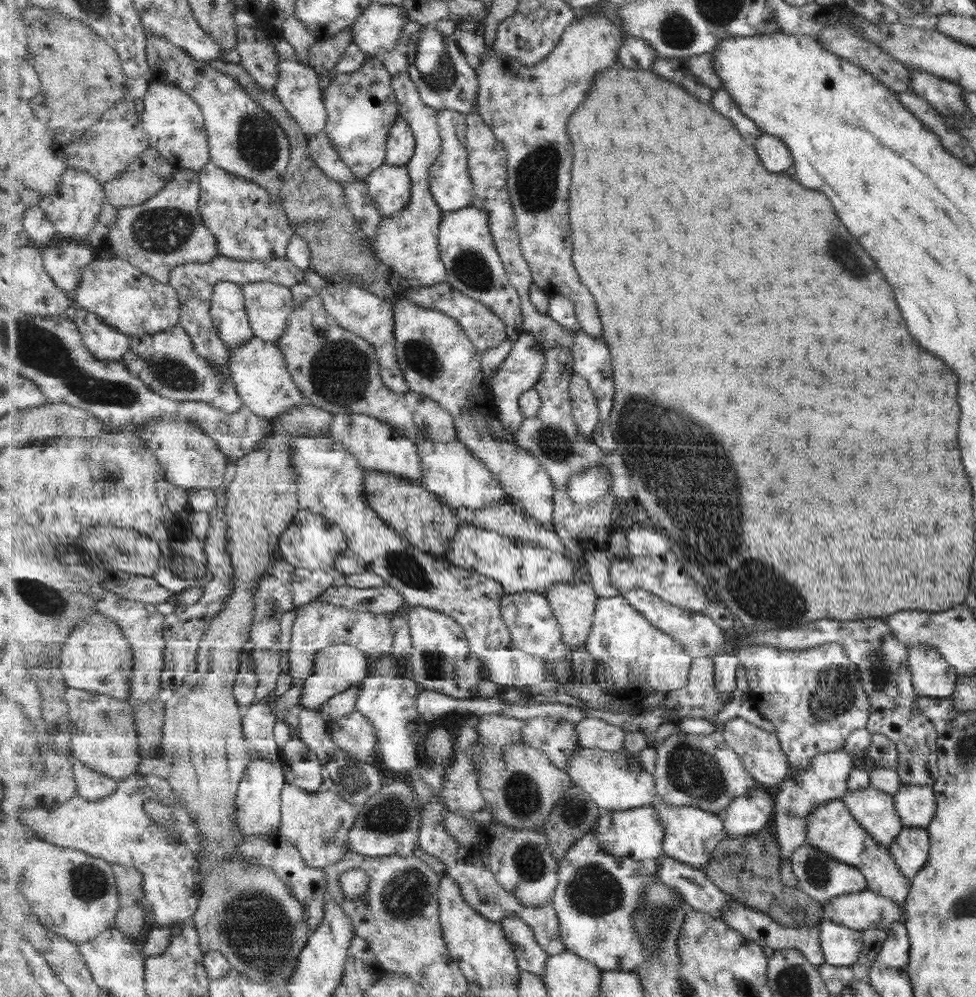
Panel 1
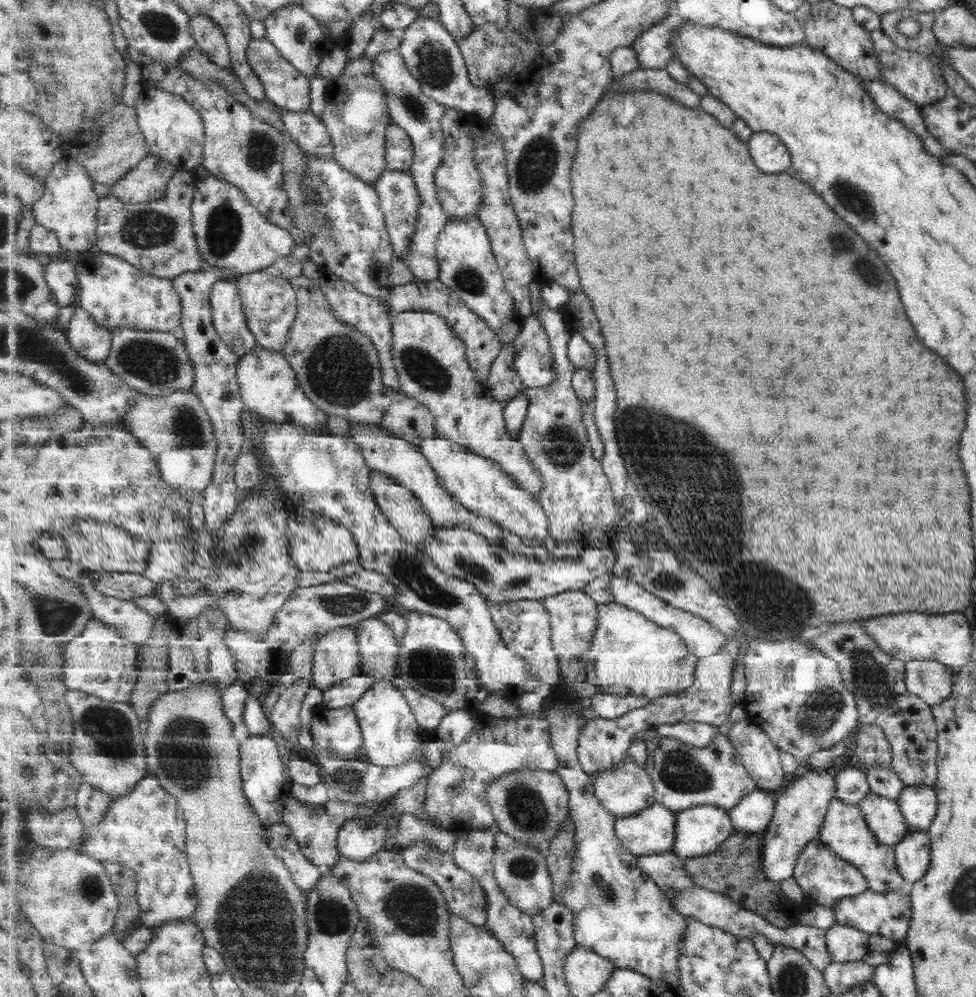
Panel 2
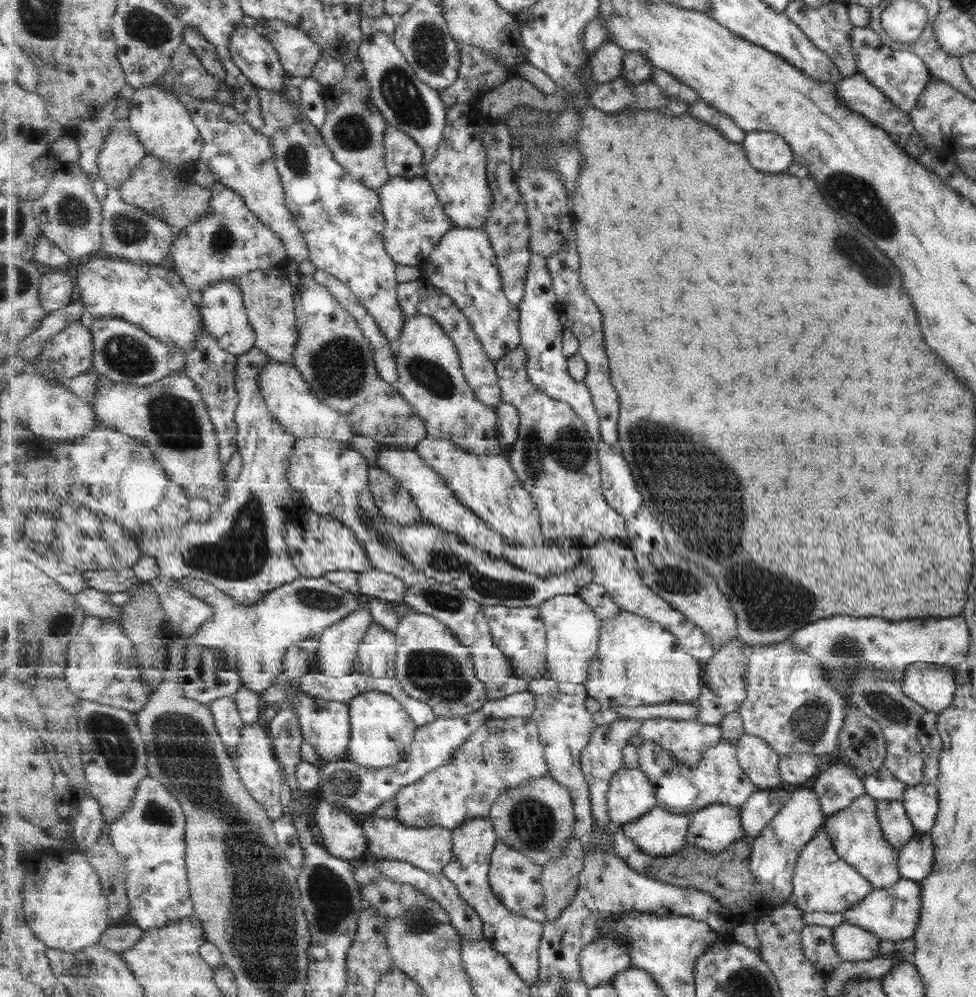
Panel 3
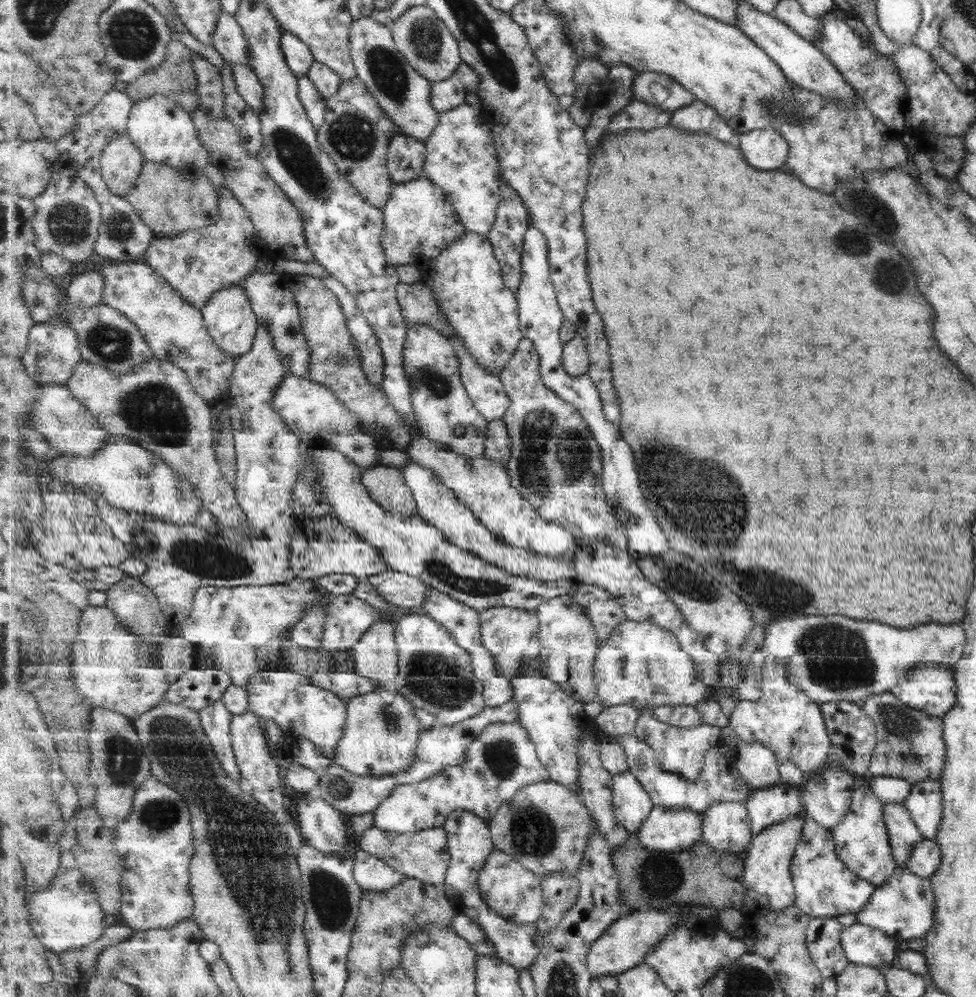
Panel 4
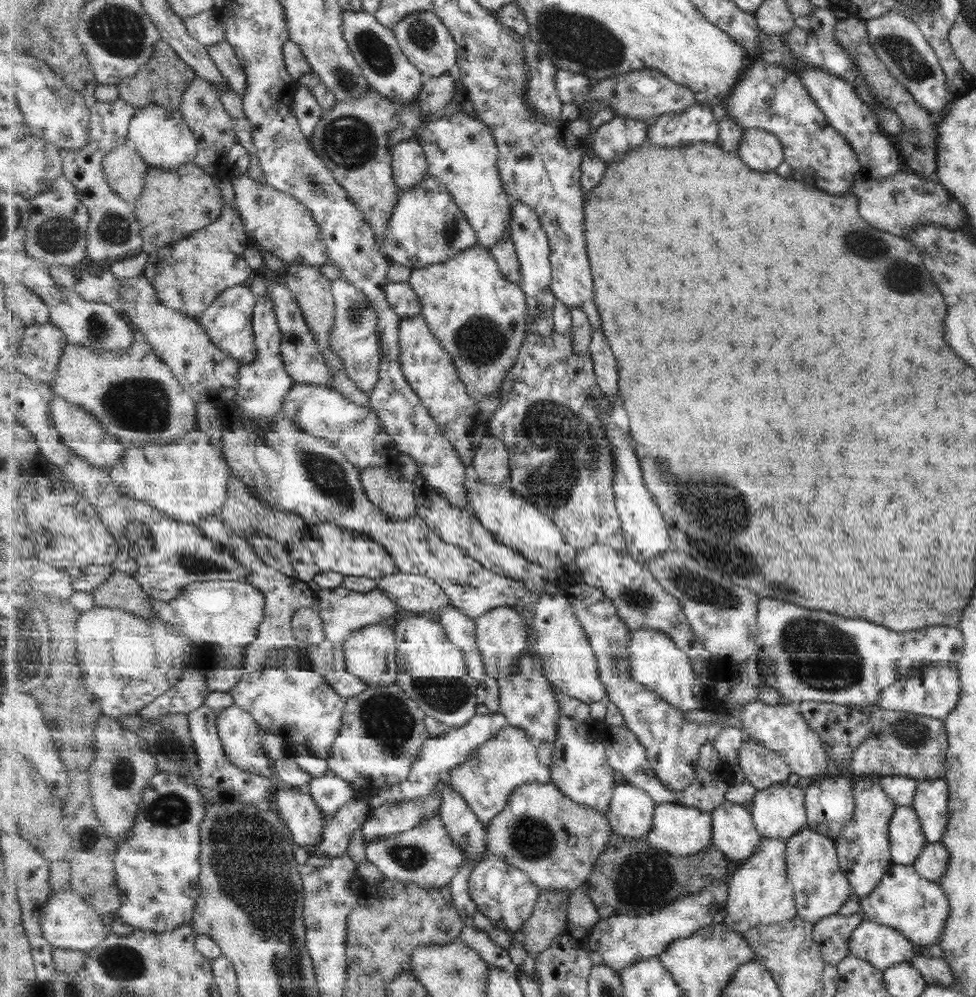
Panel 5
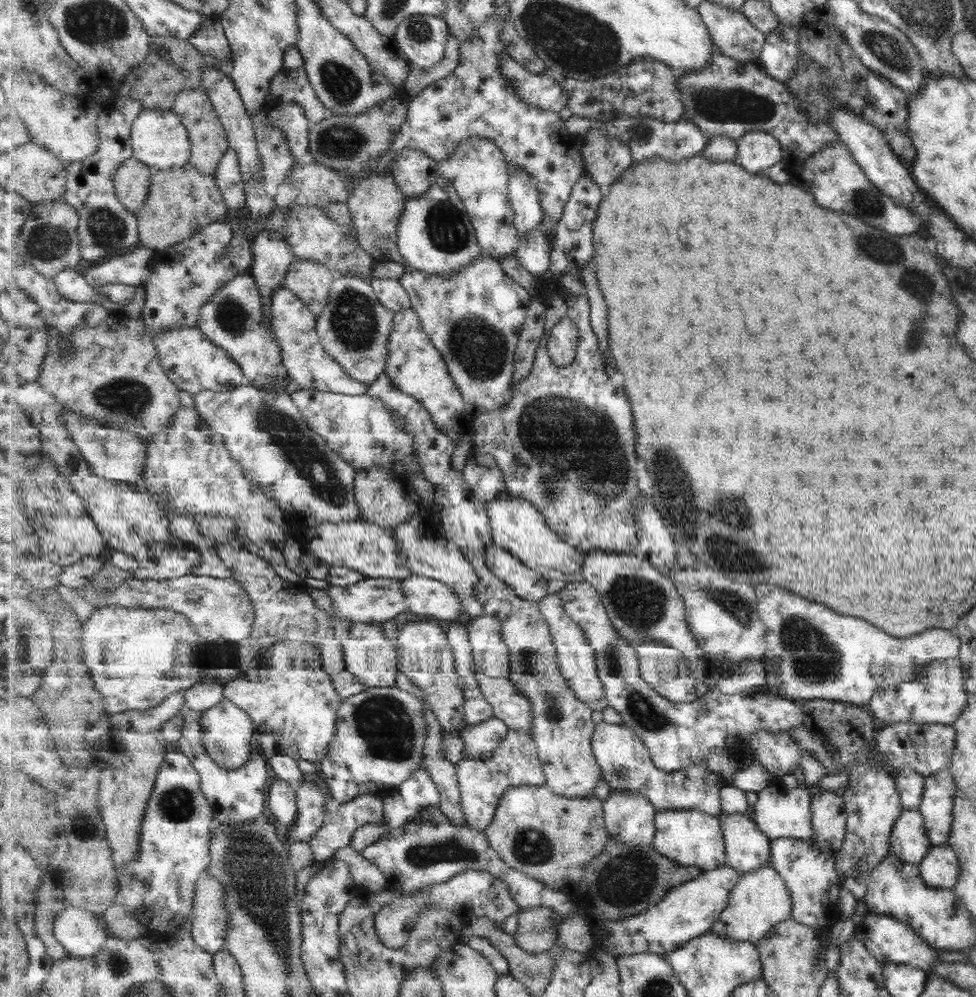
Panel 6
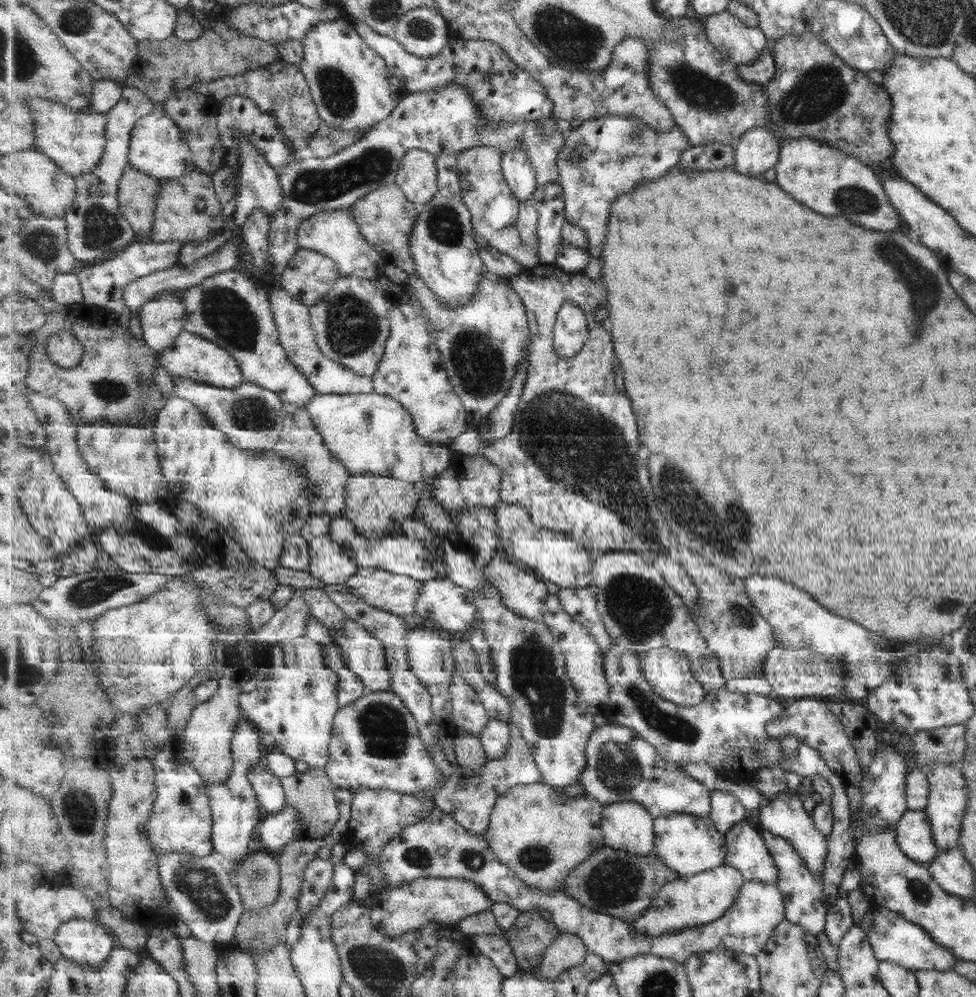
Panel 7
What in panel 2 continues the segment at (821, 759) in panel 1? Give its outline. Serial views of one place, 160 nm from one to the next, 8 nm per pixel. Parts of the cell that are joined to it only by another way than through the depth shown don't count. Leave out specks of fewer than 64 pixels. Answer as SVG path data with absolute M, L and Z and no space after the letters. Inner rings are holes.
M807 769L793 777L793 782L776 794L776 813L765 830L762 841L764 871L769 880L779 884L783 880L794 878L797 857L809 841L818 837L824 814L828 812L835 792L834 775L825 770L817 772Z

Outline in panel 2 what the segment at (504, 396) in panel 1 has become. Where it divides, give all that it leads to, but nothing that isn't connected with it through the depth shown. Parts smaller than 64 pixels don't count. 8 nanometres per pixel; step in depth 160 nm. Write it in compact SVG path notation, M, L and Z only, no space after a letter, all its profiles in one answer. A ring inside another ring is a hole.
M535 312L525 318L520 336L513 343L514 369L525 386L532 389L552 386L558 377L556 360L545 325Z

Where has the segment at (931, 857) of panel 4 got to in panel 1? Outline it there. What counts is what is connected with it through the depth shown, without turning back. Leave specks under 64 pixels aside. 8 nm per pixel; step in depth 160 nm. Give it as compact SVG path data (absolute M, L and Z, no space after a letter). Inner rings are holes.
M902 827L887 847L898 871L911 879L927 860L928 832L924 828Z

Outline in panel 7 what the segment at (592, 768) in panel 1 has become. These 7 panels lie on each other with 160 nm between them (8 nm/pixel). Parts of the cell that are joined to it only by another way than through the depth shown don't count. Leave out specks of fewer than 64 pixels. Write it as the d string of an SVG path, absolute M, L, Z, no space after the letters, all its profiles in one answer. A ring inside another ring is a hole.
M623 801L605 805L602 829L604 844L647 856L656 850L653 815L639 802Z

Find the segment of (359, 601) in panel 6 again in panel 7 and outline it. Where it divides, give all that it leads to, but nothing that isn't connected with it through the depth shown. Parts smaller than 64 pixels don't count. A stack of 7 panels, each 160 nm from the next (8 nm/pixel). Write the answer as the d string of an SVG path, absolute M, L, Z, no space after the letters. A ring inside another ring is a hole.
M360 567L346 585L368 605L407 618L416 612L424 581L388 570Z

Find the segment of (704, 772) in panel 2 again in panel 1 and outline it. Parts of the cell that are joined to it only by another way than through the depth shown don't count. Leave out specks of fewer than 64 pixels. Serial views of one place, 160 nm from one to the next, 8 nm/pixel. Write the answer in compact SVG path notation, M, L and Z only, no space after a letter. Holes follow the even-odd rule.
M721 728L707 736L677 732L656 748L656 789L659 798L675 806L696 806L724 815L737 797L759 784L744 767L740 755L723 738Z

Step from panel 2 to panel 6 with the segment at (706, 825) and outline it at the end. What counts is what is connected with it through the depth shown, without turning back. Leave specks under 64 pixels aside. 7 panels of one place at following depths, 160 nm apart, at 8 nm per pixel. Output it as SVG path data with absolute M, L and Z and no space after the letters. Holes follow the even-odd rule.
M751 813L725 814L719 816L722 829L724 830L726 854L728 855L727 866L738 870L740 873L754 872L764 868L771 860L771 839L754 821Z

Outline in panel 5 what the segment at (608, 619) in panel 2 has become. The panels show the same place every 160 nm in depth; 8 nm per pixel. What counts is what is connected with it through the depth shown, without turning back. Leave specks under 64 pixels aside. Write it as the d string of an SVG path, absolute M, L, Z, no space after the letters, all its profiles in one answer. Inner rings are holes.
M638 629L630 632L627 652L631 656L632 675L639 684L647 686L659 698L679 707L682 711L695 710L703 706L707 688L697 678L692 660L677 647L669 635L654 629Z

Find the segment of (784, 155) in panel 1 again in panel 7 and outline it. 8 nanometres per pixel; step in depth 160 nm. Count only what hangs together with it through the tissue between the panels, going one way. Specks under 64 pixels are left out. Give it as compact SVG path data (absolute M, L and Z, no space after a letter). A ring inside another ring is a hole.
M767 127L749 129L736 147L734 169L741 174L761 177L780 161L781 142Z

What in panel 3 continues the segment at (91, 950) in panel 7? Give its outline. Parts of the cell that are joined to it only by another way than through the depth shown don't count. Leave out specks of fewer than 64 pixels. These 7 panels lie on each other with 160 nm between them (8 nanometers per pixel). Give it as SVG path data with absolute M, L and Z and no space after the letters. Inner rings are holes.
M48 849L41 855L23 856L28 870L24 883L24 913L28 925L48 948L75 954L98 944L113 920L109 914L109 899L88 855L82 849L62 850Z

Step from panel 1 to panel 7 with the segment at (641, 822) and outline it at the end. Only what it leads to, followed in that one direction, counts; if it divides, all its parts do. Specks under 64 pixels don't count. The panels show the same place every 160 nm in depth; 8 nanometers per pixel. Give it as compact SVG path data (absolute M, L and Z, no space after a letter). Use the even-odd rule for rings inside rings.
M676 813L667 817L657 817L654 821L656 829L656 855L675 872L678 872L681 878L691 877L693 875L704 873L708 870L723 866L727 860L727 842L726 835L723 834L709 816L697 816L689 813Z

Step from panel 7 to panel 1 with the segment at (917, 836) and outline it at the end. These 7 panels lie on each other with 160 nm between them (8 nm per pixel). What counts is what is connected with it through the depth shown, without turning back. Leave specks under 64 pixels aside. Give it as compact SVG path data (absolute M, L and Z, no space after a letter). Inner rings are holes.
M869 786L861 790L846 789L841 800L877 844L887 847L903 827L895 812L892 795Z

